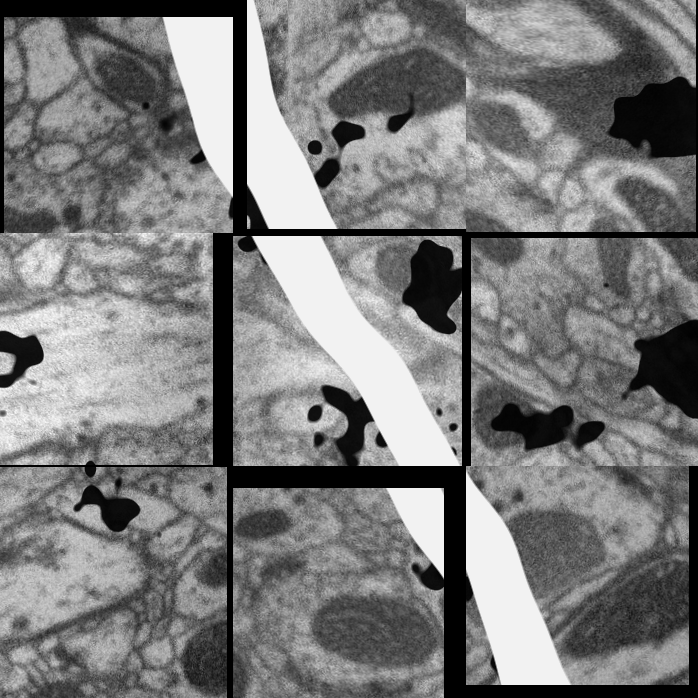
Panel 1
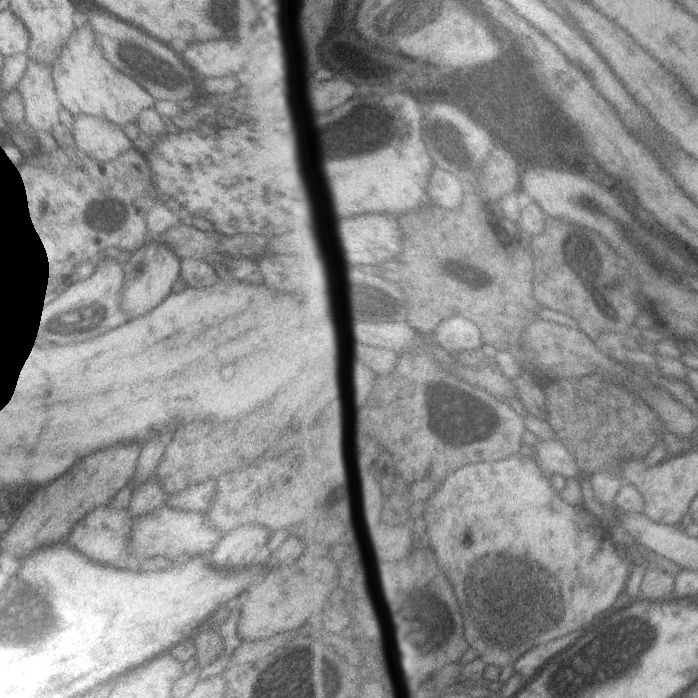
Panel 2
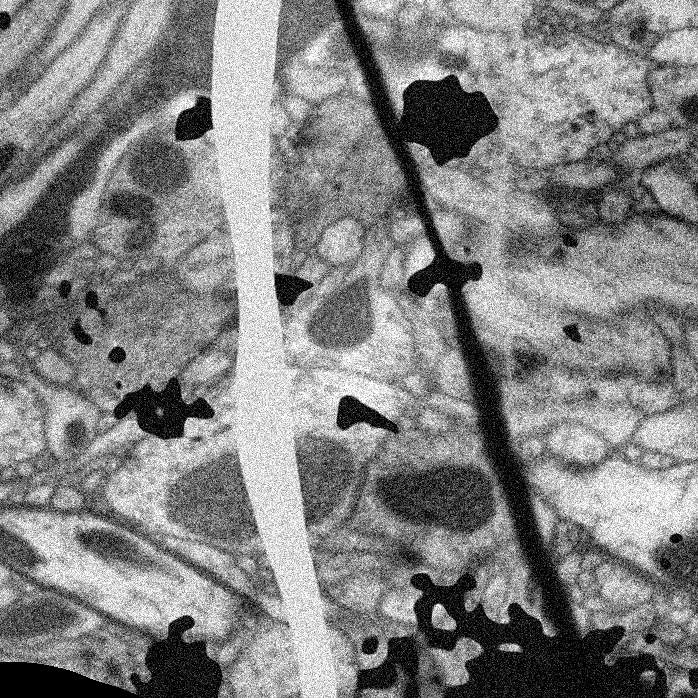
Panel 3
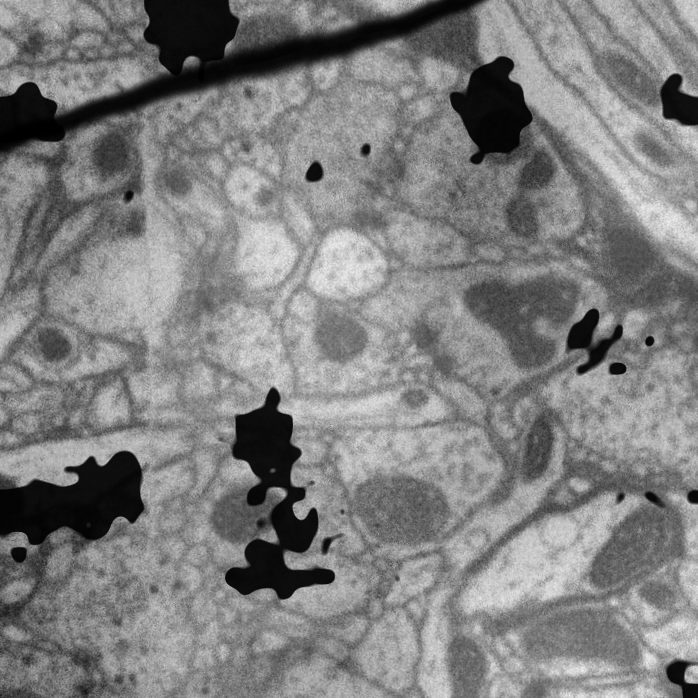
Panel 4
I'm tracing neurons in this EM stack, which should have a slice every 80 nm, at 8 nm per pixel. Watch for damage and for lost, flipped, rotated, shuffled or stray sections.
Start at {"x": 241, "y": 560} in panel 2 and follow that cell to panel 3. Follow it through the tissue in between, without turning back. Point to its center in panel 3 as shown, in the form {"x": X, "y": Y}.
{"x": 578, "y": 445}

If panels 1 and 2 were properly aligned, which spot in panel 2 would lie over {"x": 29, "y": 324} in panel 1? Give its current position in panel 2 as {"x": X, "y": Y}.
{"x": 137, "y": 331}

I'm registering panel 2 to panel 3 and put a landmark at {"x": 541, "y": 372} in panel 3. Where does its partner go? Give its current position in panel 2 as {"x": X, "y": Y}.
{"x": 283, "y": 453}

